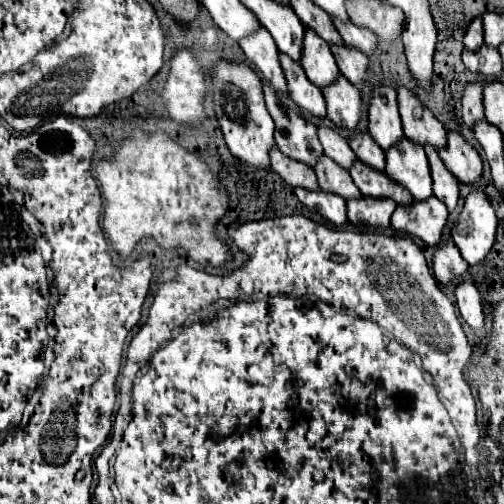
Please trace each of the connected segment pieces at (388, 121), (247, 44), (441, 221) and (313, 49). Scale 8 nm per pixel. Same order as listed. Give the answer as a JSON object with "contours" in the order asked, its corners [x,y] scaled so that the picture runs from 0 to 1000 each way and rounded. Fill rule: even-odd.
{"contours":[[[[738,175],[738,194],[730,210],[730,258],[758,298],[790,286],[790,278],[798,274],[802,262],[782,175]]],[[[516,52],[504,71],[488,71],[472,87],[484,99],[488,115],[516,139],[516,147],[528,155],[528,163],[536,163],[544,179],[556,179],[556,183],[571,179],[556,123],[552,123],[552,95],[536,63],[528,63]]],[[[853,389],[853,397],[821,397],[813,413],[786,409],[774,444],[794,464],[813,464],[849,488],[865,488],[873,480],[885,433],[885,409],[865,389]]],[[[607,56],[607,75],[599,87],[599,135],[611,159],[623,163],[631,175],[659,167],[675,147],[651,87],[635,71],[623,71],[615,56]]]]}

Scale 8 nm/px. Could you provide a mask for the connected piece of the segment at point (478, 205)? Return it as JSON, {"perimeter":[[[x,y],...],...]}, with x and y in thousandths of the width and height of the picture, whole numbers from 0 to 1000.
{"perimeter":[[[937,373],[937,381],[925,389],[921,413],[913,429],[905,433],[905,444],[897,448],[897,472],[917,504],[917,512],[940,528],[948,524],[976,492],[980,484],[980,460],[984,460],[984,421],[968,397],[968,389]]]}

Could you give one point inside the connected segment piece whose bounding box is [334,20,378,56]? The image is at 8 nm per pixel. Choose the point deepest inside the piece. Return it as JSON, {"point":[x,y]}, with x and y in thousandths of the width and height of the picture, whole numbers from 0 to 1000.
{"point":[718,75]}

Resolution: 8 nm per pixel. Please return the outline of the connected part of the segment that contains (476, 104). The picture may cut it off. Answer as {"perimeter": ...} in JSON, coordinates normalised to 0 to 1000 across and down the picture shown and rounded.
{"perimeter":[[[933,163],[921,175],[921,187],[913,194],[917,202],[917,238],[937,250],[944,238],[960,234],[960,210],[956,210],[956,167]]]}

